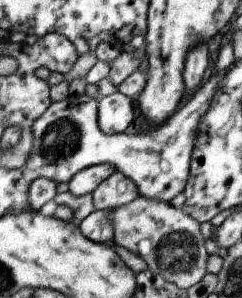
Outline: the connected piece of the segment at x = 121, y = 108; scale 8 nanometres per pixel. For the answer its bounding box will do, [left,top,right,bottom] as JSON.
[96,92,133,135]

